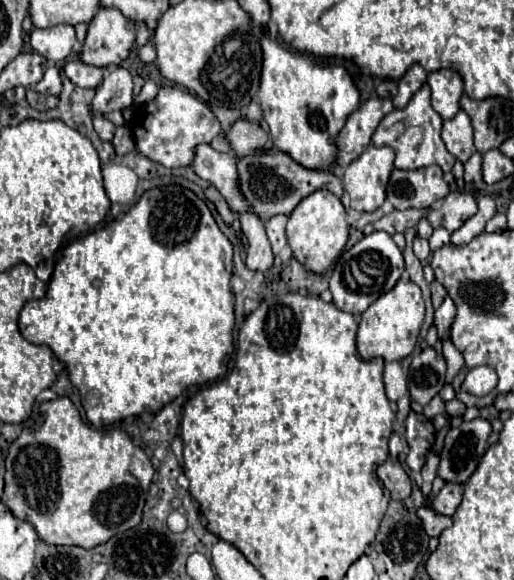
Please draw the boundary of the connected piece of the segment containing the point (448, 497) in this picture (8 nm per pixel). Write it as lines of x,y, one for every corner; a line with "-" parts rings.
446,482
444,488
438,492
438,496
432,500
432,508
440,514
452,516
462,502
462,486
456,482

